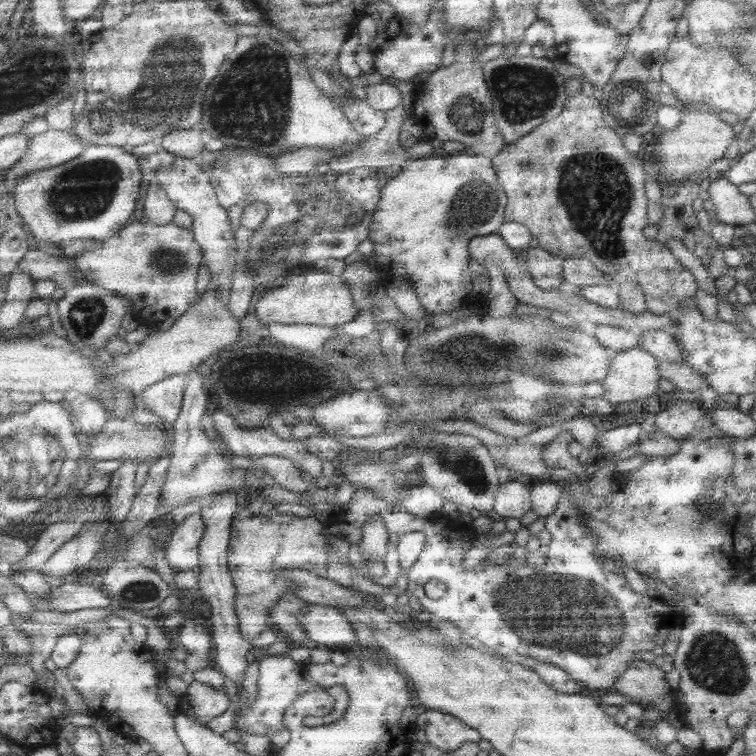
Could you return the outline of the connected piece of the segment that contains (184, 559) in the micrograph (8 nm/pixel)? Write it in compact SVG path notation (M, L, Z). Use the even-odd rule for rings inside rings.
M201 512L179 524L167 546L167 561L175 572L188 572L201 564L201 542L206 532Z

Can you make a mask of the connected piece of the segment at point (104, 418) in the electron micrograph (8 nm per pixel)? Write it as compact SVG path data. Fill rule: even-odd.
M70 390L70 392L66 393L65 400L70 402L68 407L74 416L74 422L77 425L78 430L84 438L98 436L105 431L106 425L111 419L111 415L110 412L108 412L107 406L102 401L96 401L92 396L80 394L80 392L76 392L76 390Z

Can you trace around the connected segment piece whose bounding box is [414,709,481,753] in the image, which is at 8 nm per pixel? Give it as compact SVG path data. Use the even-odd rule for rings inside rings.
M428 709L416 718L414 728L428 743L444 752L453 752L465 742L478 742L480 734L445 712Z

